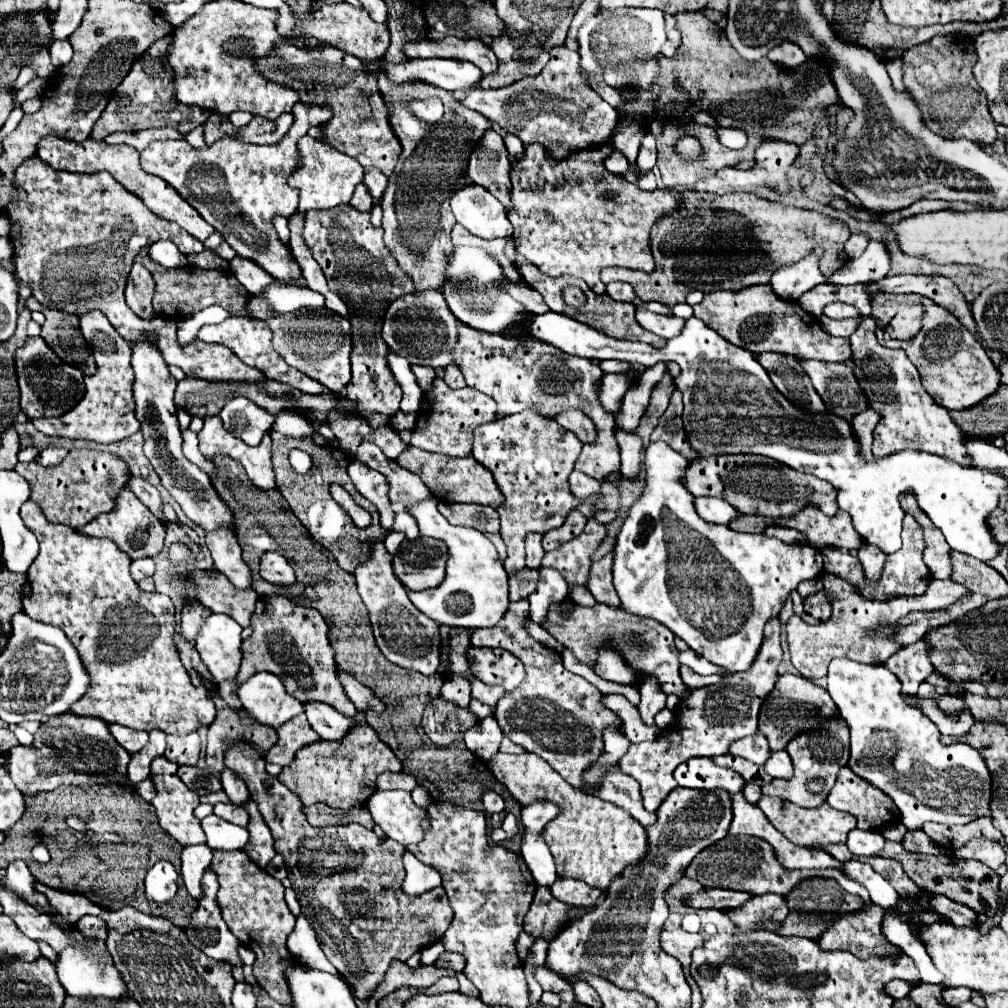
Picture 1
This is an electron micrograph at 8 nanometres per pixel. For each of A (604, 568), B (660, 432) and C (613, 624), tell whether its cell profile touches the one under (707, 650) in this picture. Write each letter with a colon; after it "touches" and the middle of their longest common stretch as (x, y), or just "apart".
A: touches (613, 582)
B: touches (673, 449)
C: touches (648, 618)

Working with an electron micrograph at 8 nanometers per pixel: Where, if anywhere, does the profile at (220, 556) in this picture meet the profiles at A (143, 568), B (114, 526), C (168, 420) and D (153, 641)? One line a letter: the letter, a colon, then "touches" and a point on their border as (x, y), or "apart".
A: apart
B: apart
C: touches (221, 528)
D: apart

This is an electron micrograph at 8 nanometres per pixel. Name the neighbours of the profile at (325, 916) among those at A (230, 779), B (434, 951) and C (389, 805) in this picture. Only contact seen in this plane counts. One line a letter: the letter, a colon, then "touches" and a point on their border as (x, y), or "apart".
A: touches (241, 779)
B: touches (429, 944)
C: touches (396, 841)

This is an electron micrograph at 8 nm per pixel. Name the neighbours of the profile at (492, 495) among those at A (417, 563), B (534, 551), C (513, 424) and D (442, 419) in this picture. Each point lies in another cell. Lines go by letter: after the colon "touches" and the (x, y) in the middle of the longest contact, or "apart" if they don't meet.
A: apart
B: apart
C: touches (491, 475)
D: touches (438, 452)

